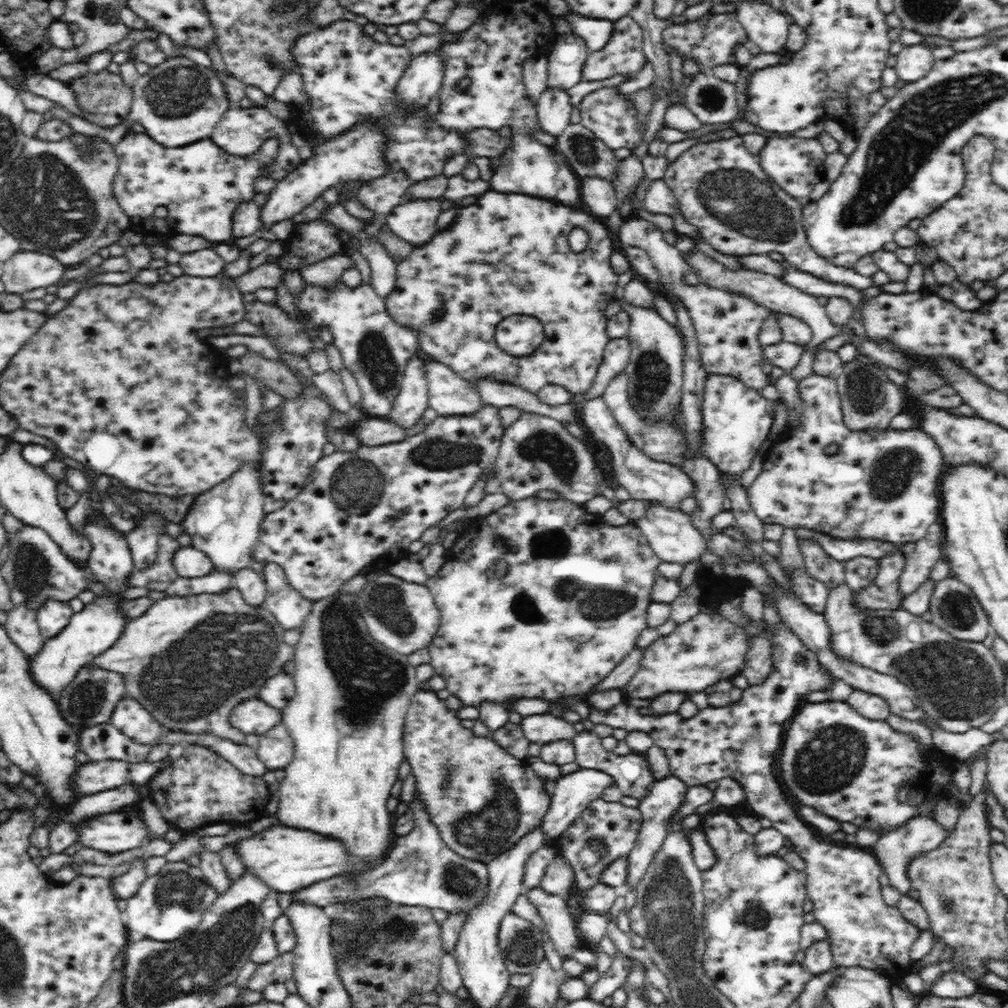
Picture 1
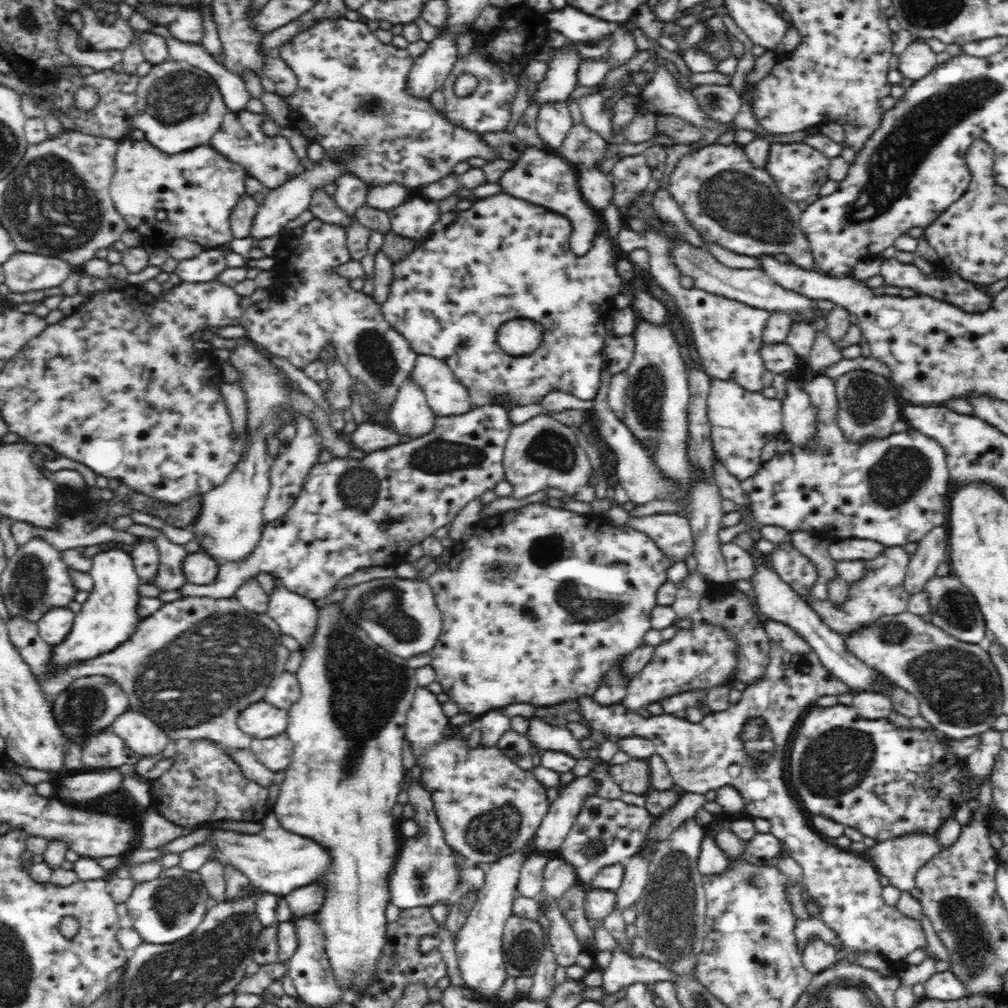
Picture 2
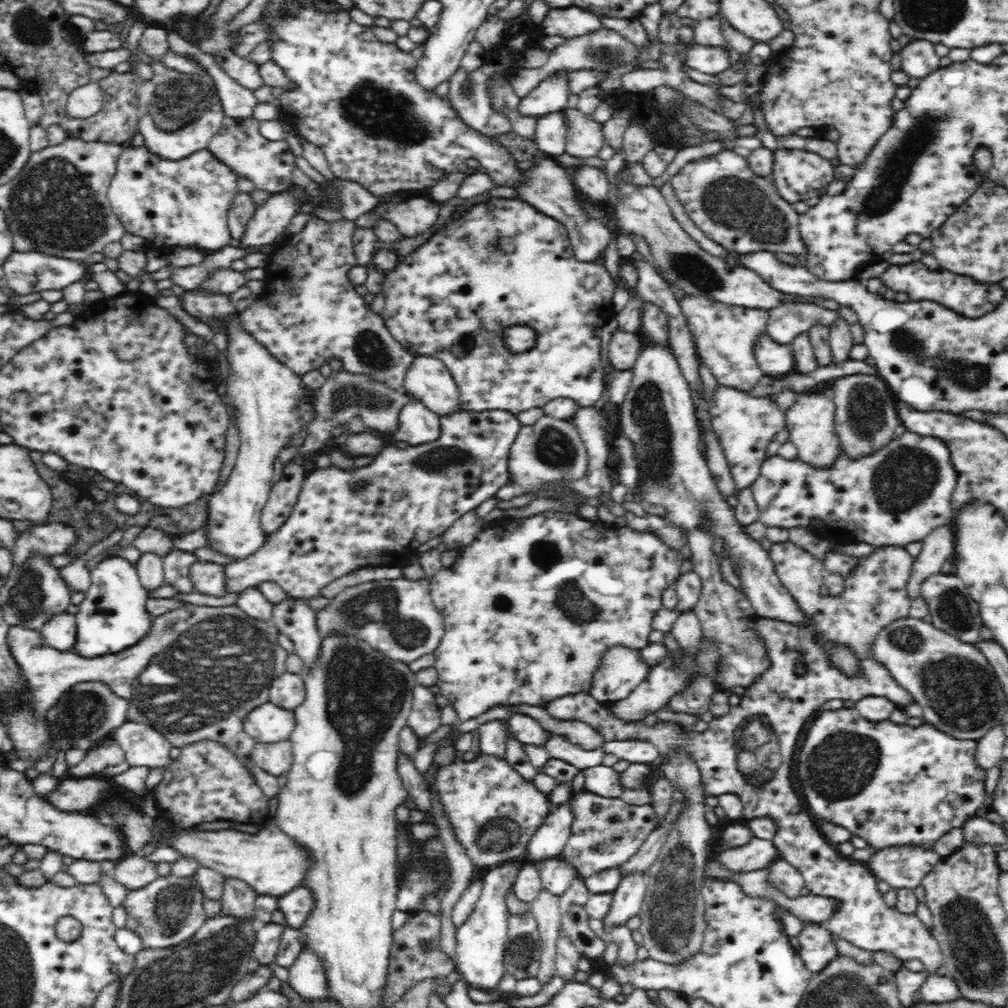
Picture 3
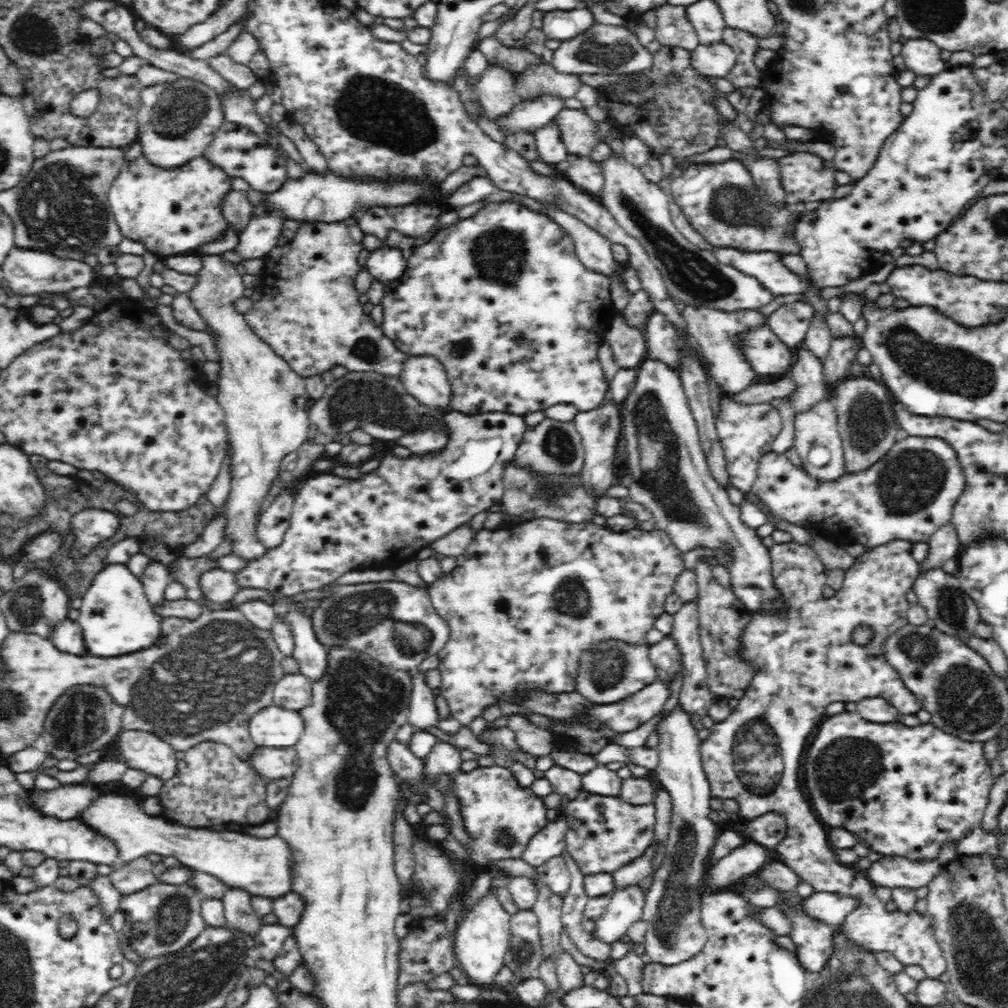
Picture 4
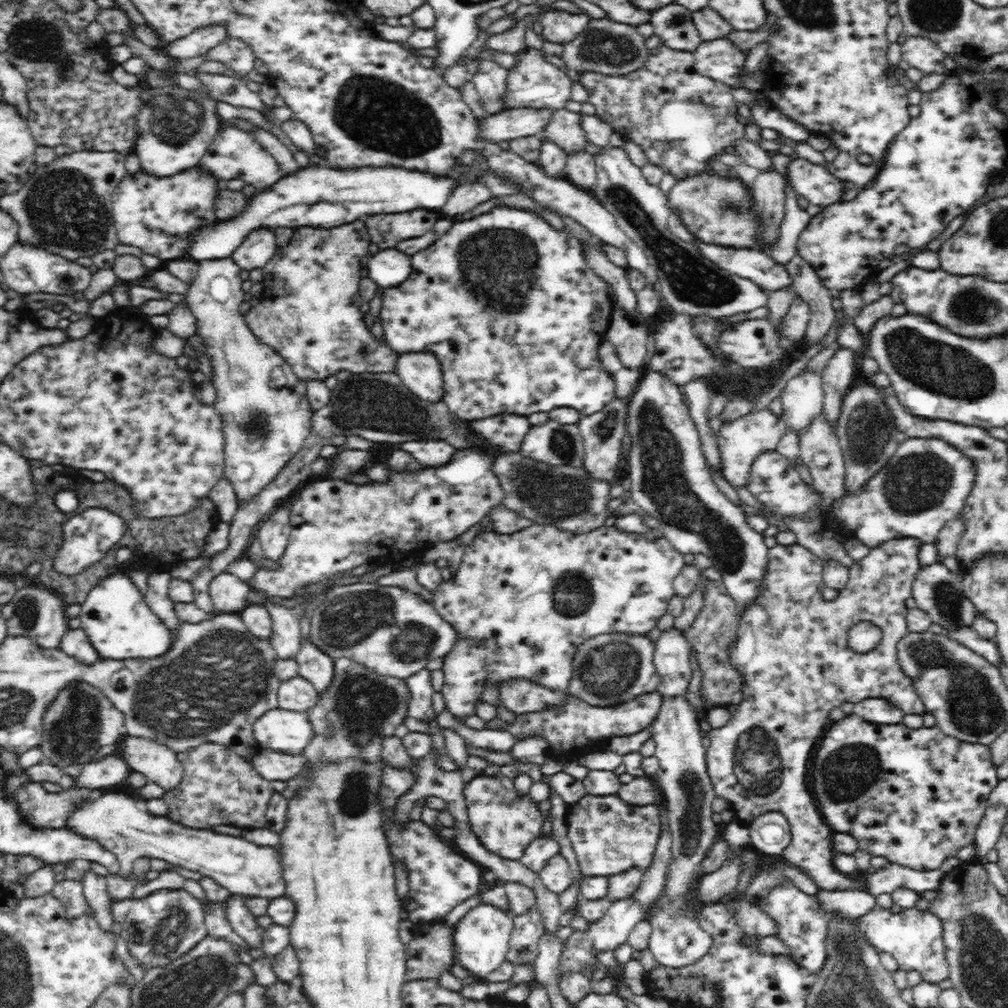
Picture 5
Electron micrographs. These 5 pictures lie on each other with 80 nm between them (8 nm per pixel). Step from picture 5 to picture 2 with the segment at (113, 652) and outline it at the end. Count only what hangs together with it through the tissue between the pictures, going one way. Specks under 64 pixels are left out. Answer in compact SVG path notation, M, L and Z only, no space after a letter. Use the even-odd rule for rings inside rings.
M111 549L96 554L93 558L92 577L94 587L88 592L89 598L75 614L74 626L64 642L53 647L55 666L69 665L70 662L85 661L106 651L114 650L122 642L128 642L138 630L142 617L139 615L140 578L137 576L133 559L121 549Z

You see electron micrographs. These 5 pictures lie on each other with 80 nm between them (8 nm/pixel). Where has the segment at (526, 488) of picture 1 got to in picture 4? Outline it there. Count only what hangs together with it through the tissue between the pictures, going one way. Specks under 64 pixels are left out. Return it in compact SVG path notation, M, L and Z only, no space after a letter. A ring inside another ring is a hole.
M546 417L536 426L528 427L515 450L514 461L522 469L529 466L537 474L578 474L584 465L585 448L573 422L558 422Z

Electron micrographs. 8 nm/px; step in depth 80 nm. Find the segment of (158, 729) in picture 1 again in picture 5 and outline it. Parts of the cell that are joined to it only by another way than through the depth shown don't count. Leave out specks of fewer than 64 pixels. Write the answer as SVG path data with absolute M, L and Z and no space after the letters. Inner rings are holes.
M127 735L122 740L122 757L131 772L144 774L148 782L160 786L164 793L179 786L183 779L183 764L176 759L170 747L158 744L153 739Z

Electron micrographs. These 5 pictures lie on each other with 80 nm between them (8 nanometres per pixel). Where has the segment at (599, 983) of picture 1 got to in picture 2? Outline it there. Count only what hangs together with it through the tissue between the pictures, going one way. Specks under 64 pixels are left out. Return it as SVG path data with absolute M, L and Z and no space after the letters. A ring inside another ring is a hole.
M613 950L612 960L602 972L603 986L607 994L619 991L634 982L654 986L657 982L678 982L669 966L648 957L633 957L620 950Z

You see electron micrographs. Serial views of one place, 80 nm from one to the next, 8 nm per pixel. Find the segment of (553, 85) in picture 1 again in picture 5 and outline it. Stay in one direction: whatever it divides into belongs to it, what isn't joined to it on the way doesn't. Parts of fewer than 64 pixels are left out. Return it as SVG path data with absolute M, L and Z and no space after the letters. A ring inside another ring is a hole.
M516 108L516 110L503 110L500 113L488 116L481 123L478 122L478 130L480 130L481 139L493 144L508 142L524 137L537 137L546 124L552 118L552 110L538 110L534 108Z

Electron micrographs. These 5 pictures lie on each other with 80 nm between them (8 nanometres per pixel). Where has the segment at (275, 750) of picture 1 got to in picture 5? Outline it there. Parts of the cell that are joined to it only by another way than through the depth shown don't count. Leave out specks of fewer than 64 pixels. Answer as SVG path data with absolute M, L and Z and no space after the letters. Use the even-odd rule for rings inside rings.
M260 749L250 758L253 767L266 780L288 781L294 778L304 768L307 758L302 754L282 754L272 749Z

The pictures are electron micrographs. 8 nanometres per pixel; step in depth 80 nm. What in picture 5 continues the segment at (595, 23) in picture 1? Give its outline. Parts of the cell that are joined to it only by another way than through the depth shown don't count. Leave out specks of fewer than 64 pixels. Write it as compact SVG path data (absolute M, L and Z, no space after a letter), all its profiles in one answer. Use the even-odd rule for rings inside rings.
M551 9L541 14L543 38L548 42L564 44L572 42L591 18L588 14L574 14L562 9Z

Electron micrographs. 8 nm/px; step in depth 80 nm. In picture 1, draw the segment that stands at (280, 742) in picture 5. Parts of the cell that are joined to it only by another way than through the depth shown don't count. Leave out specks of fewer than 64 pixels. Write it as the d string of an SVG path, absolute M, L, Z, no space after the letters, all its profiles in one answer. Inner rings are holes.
M257 698L238 703L230 715L230 724L245 735L263 735L283 722L280 709L269 706Z

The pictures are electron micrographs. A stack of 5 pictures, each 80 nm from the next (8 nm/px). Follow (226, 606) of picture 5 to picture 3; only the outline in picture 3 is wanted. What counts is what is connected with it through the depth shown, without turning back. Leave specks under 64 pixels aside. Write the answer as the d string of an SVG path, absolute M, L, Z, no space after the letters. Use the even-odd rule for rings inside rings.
M196 562L190 568L190 577L198 593L216 598L225 597L224 584L226 583L225 566L210 562Z

